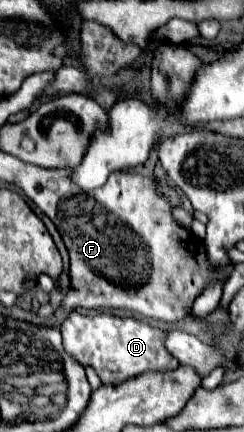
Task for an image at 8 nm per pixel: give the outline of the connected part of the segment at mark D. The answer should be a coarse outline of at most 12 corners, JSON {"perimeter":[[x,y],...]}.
{"perimeter":[[71,312],[65,352],[103,384],[171,370],[167,332]]}

